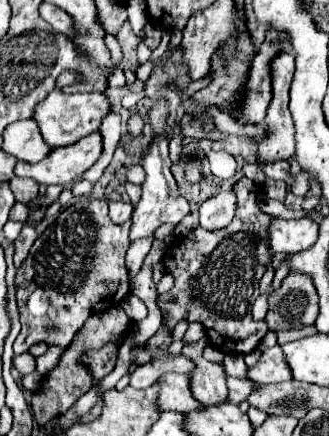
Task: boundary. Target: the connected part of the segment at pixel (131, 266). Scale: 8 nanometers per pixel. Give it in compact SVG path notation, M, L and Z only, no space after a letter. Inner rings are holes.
M147 236L143 240L135 240L129 250L127 250L127 270L129 270L129 280L133 282L133 278L139 274L141 266L143 266L143 258L147 256L147 252L151 250L151 244L153 244L155 236Z

